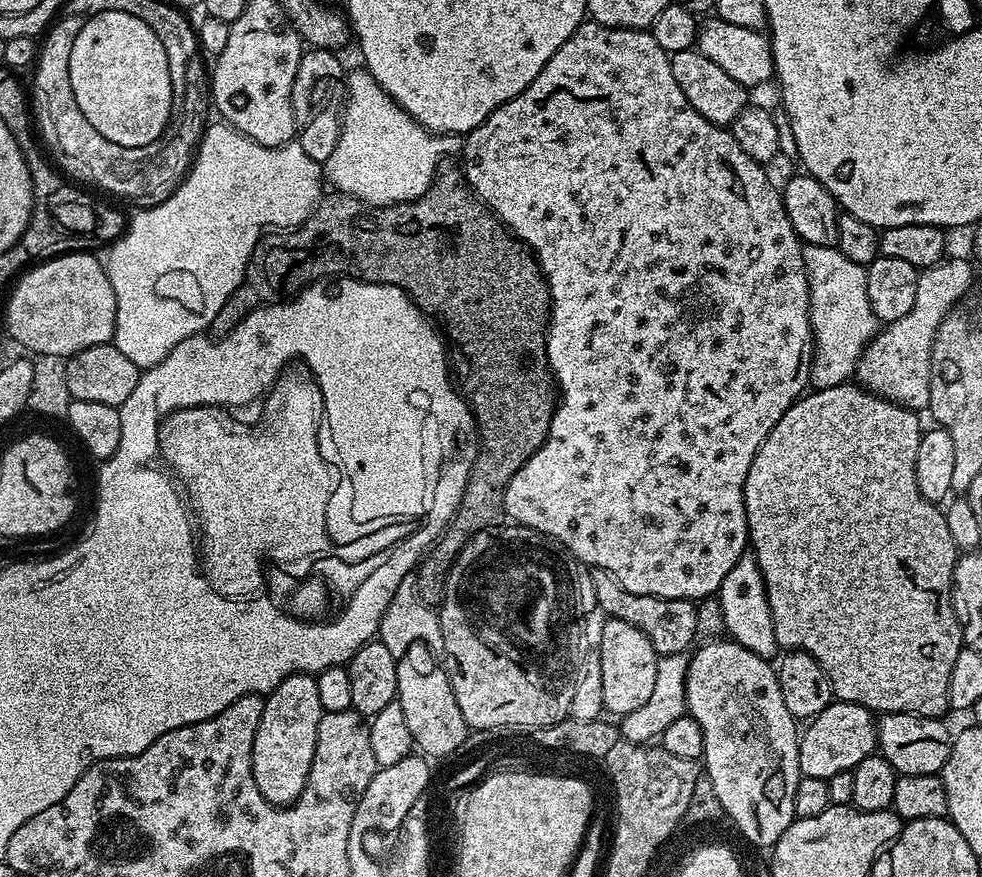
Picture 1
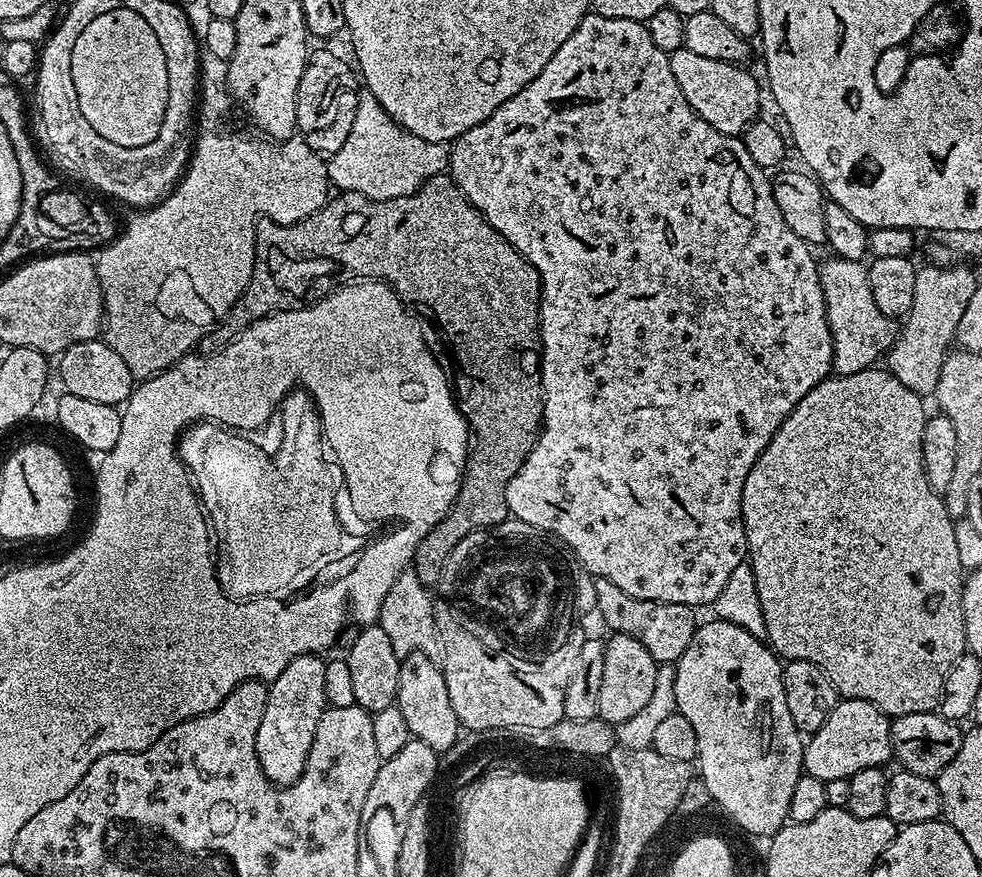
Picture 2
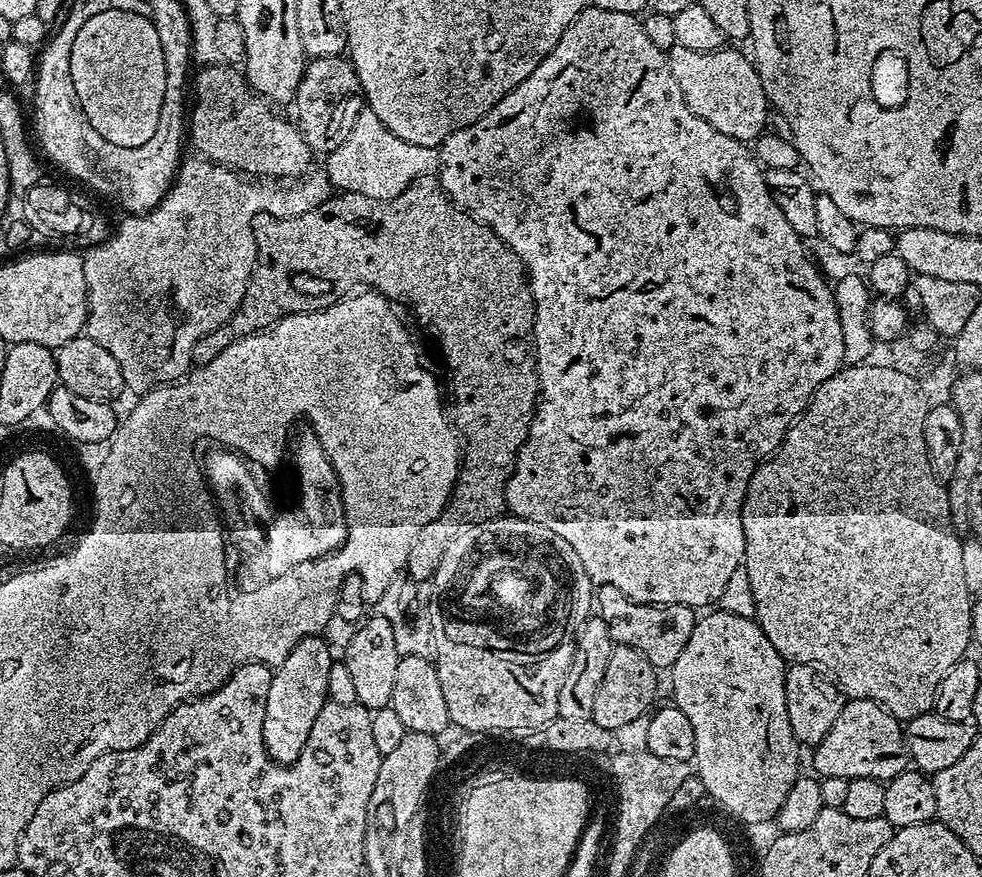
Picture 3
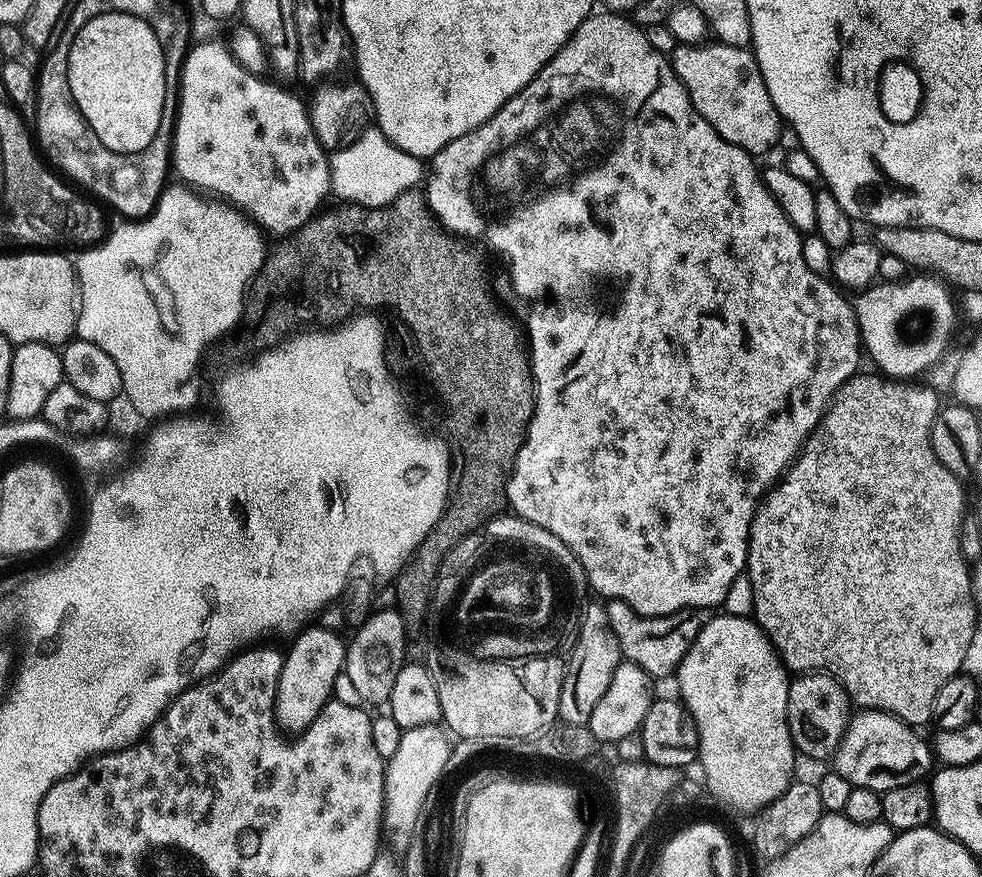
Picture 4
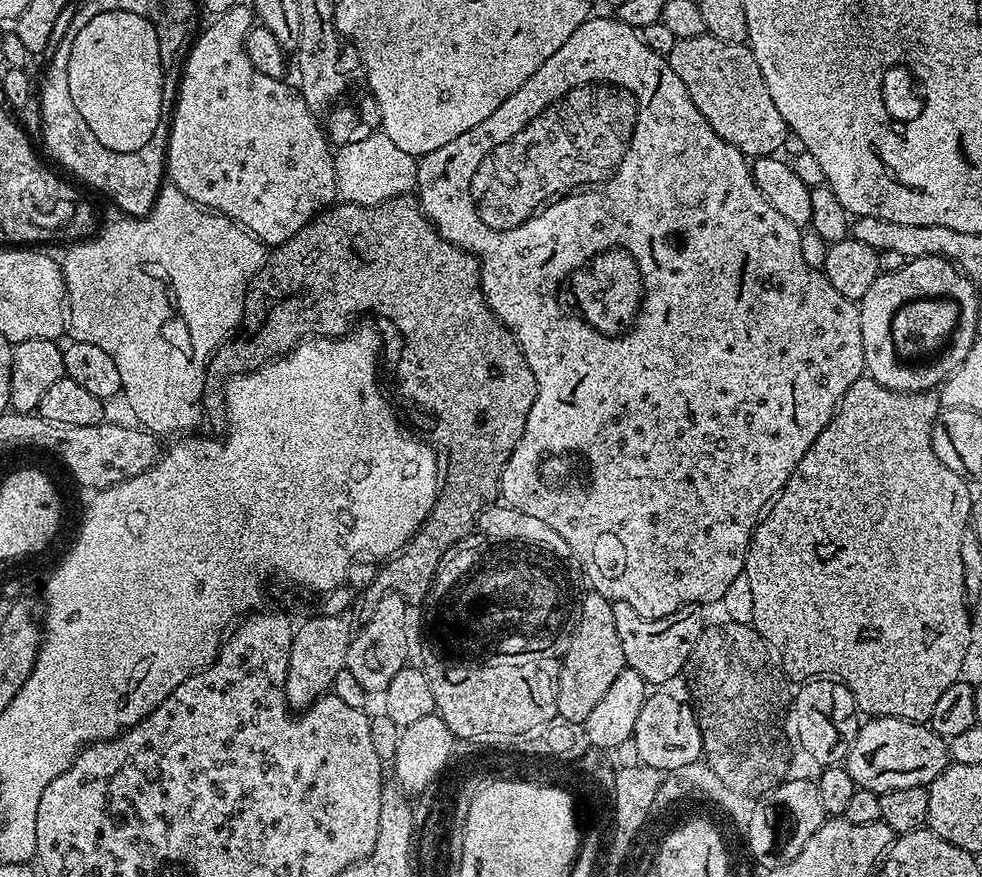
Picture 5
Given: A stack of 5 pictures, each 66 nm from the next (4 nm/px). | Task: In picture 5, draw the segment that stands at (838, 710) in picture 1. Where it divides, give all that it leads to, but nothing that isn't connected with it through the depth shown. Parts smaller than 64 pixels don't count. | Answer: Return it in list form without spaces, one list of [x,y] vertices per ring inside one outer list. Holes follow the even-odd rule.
[[[877,716],[865,721],[857,727],[848,745],[848,755],[842,761],[857,788],[882,793],[902,790],[905,786],[927,786],[948,767],[949,745],[927,723],[893,716]]]

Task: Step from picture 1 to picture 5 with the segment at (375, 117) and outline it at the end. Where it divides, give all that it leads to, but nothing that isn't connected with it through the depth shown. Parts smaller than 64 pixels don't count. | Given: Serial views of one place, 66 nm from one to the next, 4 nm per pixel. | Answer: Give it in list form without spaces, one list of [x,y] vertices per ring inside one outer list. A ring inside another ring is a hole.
[[[377,130],[362,142],[345,144],[335,153],[336,190],[341,201],[350,204],[381,204],[395,196],[411,193],[416,186],[417,157],[398,150],[394,142]]]

